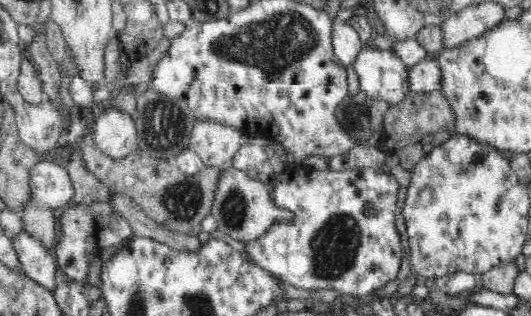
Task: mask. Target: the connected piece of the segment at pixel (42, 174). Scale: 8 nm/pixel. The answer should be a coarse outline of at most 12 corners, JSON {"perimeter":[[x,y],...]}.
{"perimeter":[[48,162],[29,174],[33,200],[63,207],[74,195],[69,172]]}

